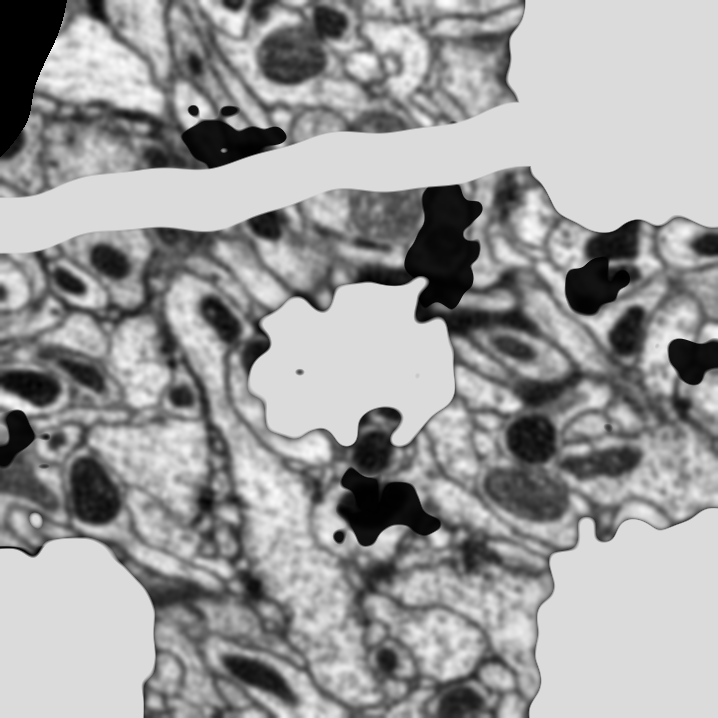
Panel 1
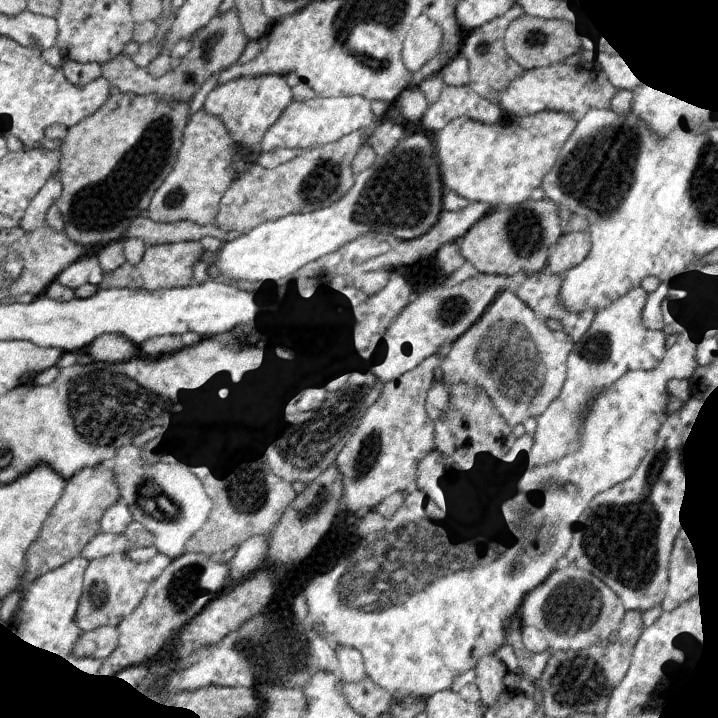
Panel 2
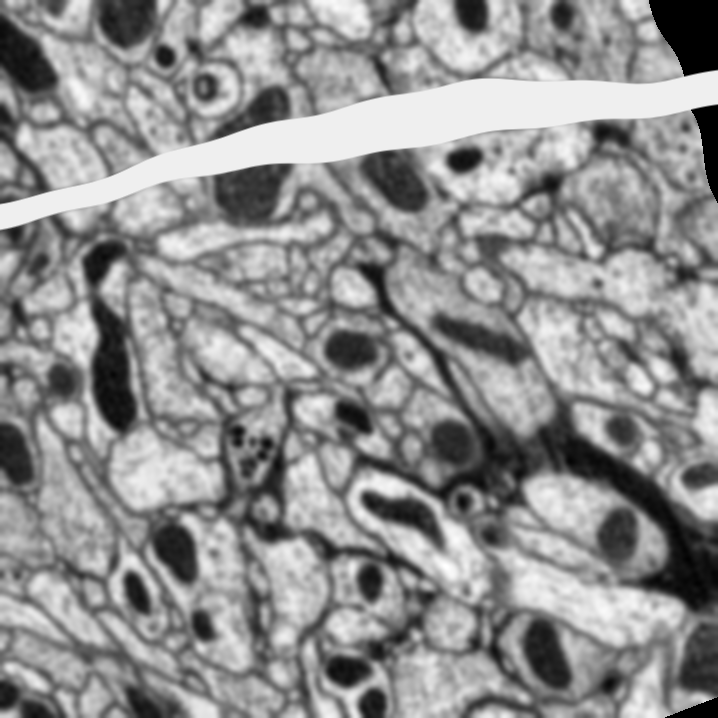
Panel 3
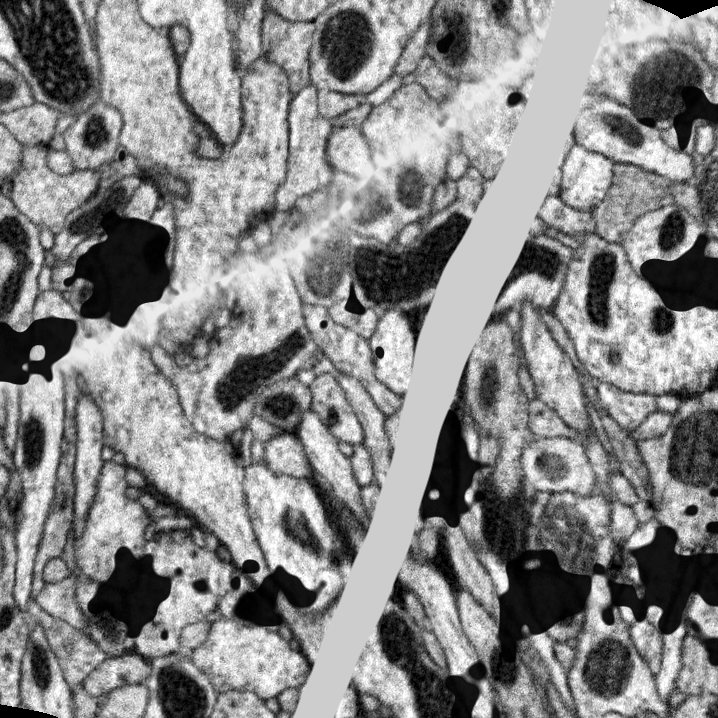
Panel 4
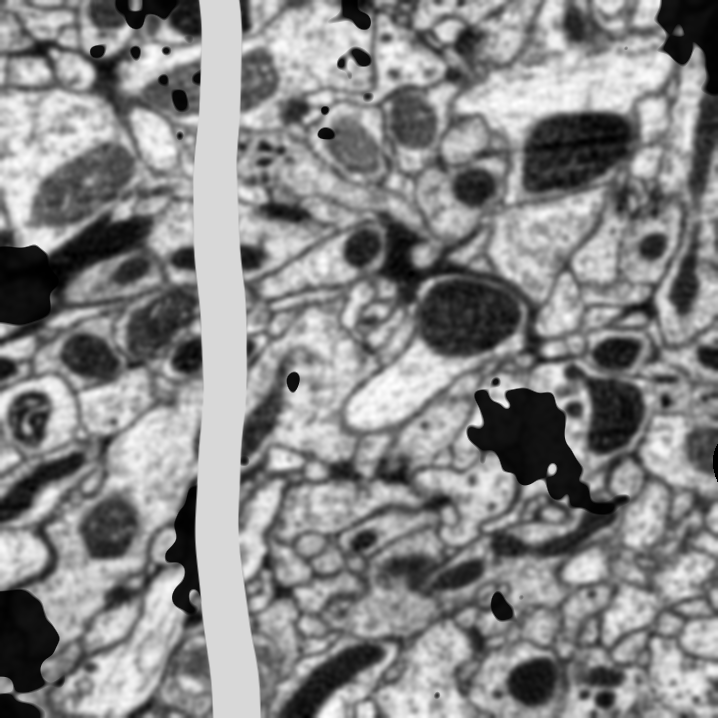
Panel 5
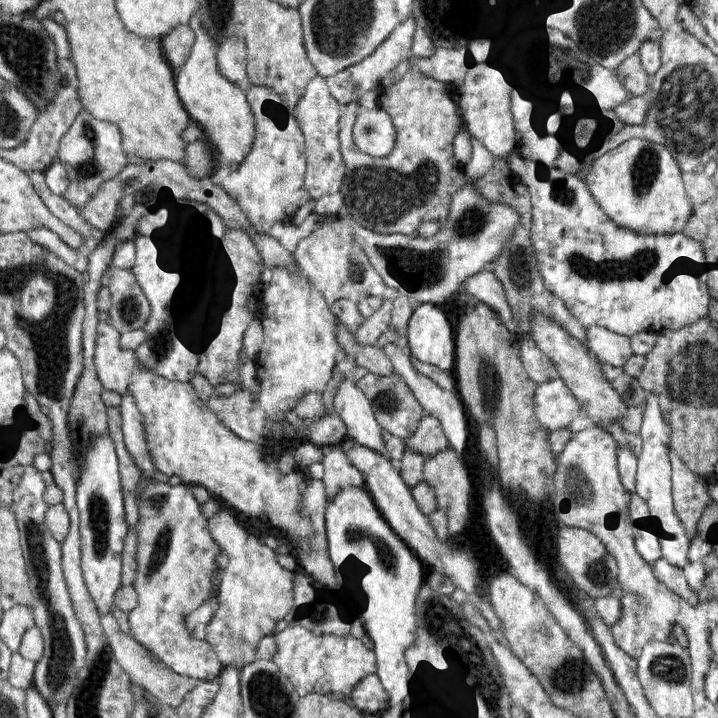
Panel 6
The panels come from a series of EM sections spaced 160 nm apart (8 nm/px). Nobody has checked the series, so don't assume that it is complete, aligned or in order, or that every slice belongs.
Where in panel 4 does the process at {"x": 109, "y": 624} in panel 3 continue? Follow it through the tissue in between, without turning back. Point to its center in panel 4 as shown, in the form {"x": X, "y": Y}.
{"x": 77, "y": 654}

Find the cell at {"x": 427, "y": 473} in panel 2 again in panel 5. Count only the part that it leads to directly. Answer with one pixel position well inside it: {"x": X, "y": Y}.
{"x": 155, "y": 140}

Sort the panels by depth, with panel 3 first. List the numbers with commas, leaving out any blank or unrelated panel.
3, 6, 4, 1, 5, 2

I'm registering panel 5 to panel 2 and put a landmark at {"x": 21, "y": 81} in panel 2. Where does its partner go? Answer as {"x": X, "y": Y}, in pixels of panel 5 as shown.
{"x": 428, "y": 714}

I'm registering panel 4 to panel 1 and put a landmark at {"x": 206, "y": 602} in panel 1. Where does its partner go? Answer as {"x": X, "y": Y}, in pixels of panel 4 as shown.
{"x": 75, "y": 477}

